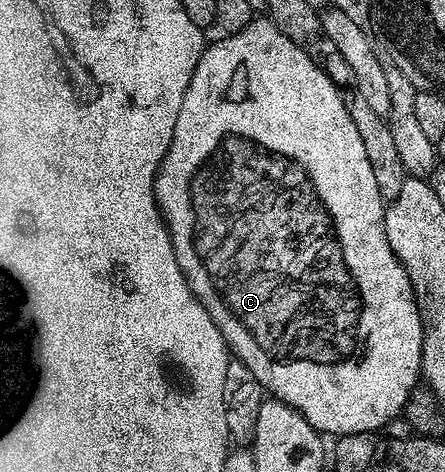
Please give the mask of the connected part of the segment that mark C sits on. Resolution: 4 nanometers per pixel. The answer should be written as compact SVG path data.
M253 19L242 31L221 36L219 38L221 41L216 41L213 45L211 42L198 59L198 67L194 67L194 75L190 79L190 87L186 87L186 99L182 99L182 111L178 115L178 123L174 123L174 139L162 159L160 169L156 172L156 202L164 215L164 221L168 224L168 233L172 236L174 251L184 272L184 278L190 283L196 298L202 302L206 311L214 319L218 331L222 331L231 356L237 361L246 363L246 367L250 367L250 371L254 371L254 379L258 379L258 383L262 383L265 391L273 398L284 401L298 410L321 435L336 433L335 436L341 438L355 433L375 433L391 426L392 422L403 414L404 404L410 399L412 392L418 388L418 382L422 377L420 364L424 347L424 320L420 317L420 307L416 302L416 292L410 281L410 275L406 275L402 263L396 258L386 239L386 227L384 226L386 202L378 191L378 182L374 179L374 167L370 167L366 147L362 144L362 135L358 135L358 127L354 127L354 119L348 110L345 94L340 94L339 87L316 66L317 58L313 54L298 43L294 43L294 39L286 36L271 19L263 20Z

